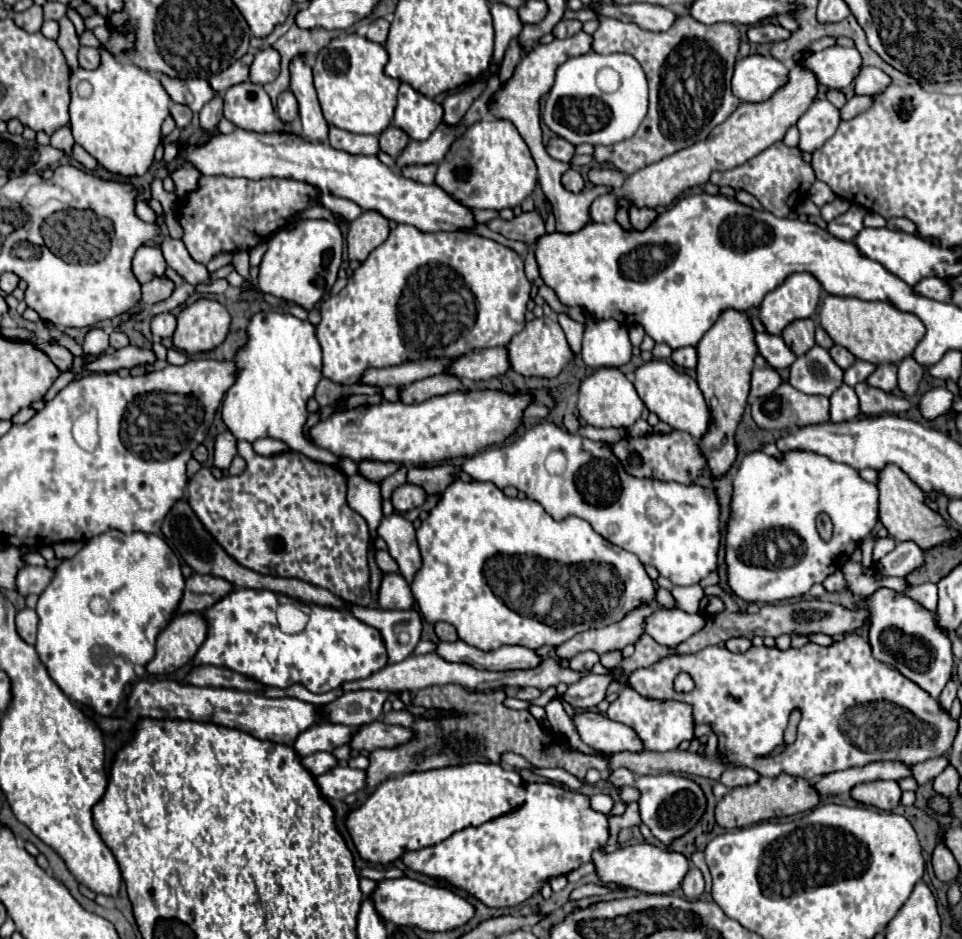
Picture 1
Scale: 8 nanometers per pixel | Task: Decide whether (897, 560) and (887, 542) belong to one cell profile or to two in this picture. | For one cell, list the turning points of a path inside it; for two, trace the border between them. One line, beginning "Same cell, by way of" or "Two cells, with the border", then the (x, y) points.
Two cells, with the border (878, 561), (880, 559), (883, 559), (886, 555), (888, 555), (888, 553), (891, 553), (896, 548), (897, 541)

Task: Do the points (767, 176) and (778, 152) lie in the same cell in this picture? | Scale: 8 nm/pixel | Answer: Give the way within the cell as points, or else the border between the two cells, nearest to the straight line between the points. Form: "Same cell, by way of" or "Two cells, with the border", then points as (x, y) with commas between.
Same cell, by way of (762, 166)

